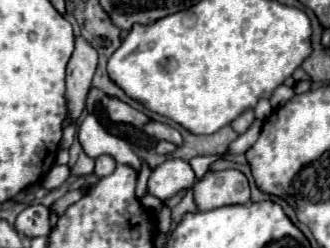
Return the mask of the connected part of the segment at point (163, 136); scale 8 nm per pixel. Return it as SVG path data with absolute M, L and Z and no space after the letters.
M149 121L145 127L145 133L155 137L157 141L169 141L169 143L175 143L175 145L183 145L183 137L177 129L173 129L171 125L165 125L165 123L157 123L157 121Z

